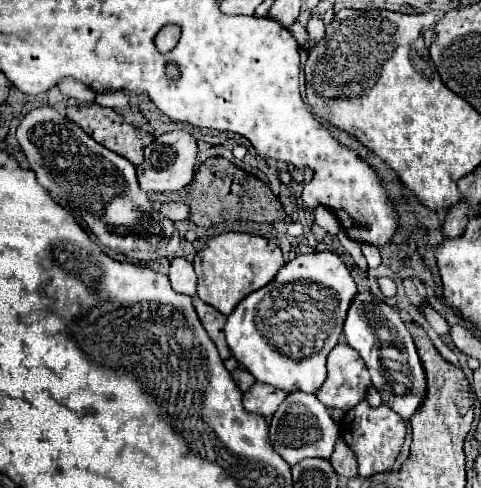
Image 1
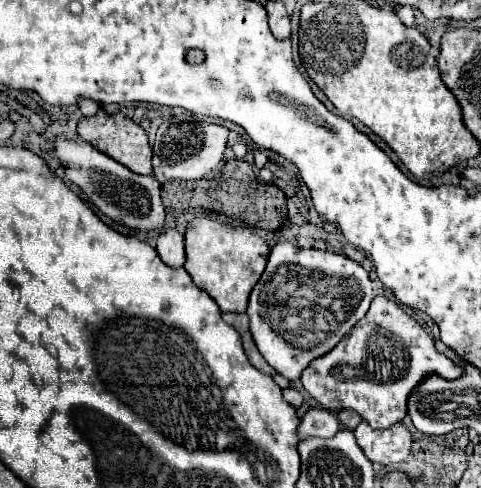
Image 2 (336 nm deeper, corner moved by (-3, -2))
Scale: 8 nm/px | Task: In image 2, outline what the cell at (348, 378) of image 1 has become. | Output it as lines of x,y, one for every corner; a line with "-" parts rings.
376,296
368,314
346,334
346,340
340,340
338,346
328,352
328,356
320,356
310,362
310,366
302,372
300,380
306,392
326,410
340,412
342,408
358,412
372,428
390,428
392,424
404,420
406,416
406,396
414,390
414,382
422,380
428,374
440,374
444,378
462,378
464,368
454,364
444,354
438,354
428,332
408,316
394,300
386,296

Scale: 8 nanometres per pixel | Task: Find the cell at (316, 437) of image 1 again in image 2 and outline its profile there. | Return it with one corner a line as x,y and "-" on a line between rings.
308,408
300,418
296,436
298,436
298,440
332,438
332,436
336,436
338,430
340,430
340,422
334,412
328,412
324,408

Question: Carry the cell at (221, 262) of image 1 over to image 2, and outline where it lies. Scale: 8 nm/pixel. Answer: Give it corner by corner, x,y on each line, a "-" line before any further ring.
210,218
192,220
186,228
184,238
186,238
184,268
192,276
194,284
206,290
222,312
246,312
248,296
266,268
270,246
250,228
220,224

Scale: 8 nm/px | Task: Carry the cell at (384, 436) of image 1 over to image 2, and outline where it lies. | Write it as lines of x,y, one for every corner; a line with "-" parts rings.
362,420
354,430
354,436
366,458
374,464
400,464
410,456
412,436
404,422
396,422
384,430
374,430

